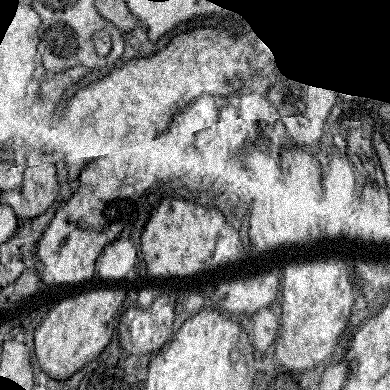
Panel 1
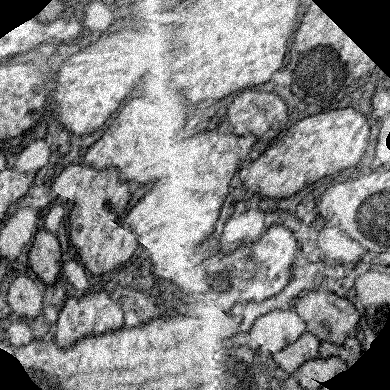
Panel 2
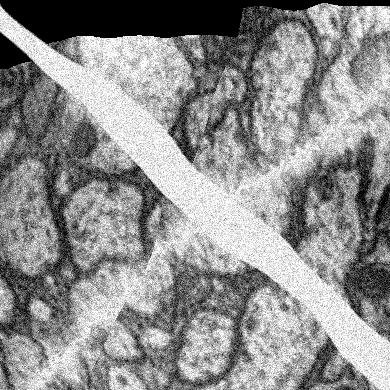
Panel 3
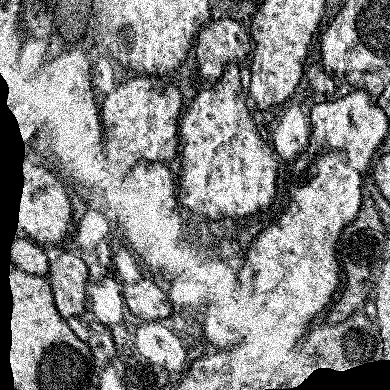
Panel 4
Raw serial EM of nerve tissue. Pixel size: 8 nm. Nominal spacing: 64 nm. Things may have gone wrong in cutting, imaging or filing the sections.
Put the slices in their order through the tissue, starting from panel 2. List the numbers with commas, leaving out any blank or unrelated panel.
2, 1, 4, 3

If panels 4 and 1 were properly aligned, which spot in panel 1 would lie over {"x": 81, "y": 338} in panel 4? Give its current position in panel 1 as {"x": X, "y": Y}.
{"x": 373, "y": 157}

